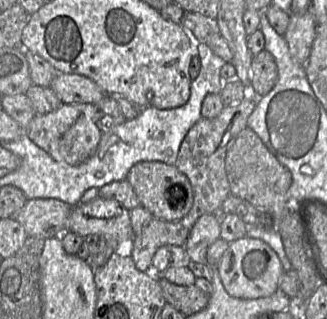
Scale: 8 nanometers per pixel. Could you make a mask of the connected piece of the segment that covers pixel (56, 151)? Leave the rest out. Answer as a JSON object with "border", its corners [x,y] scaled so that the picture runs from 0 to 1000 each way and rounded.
{"border":[[[193,323],[174,345],[113,357],[76,417],[125,467],[177,505],[220,520],[269,502],[297,470],[312,411],[294,386],[294,329],[260,323]]]}

